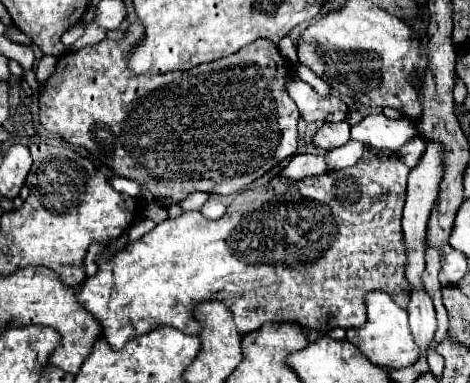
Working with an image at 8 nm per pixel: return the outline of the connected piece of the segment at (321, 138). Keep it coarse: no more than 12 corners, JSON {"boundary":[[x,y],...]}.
{"boundary":[[325,123],[313,145],[331,151],[349,141],[349,123]]}

